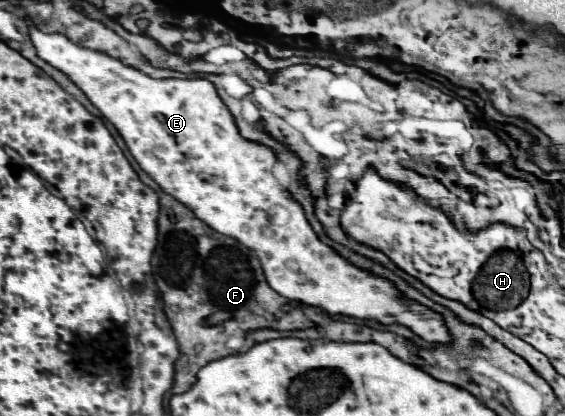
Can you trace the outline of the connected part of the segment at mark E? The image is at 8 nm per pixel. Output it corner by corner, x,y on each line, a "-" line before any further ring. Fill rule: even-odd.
30,24
30,40
44,58
54,68
62,70
88,98
90,102
114,124
114,128
124,138
130,154
136,158
140,168
170,196
186,204
198,218
202,218
216,232
236,238
246,248
254,250
258,256
268,284
284,298
324,308
328,314
344,314
354,318
378,320
382,324
404,324
414,334
428,342
450,342
450,334
438,314
426,308
400,300
394,286
382,278
370,276
364,270
354,268
340,256
336,256
328,246
324,246
314,230
310,228
298,202
290,198
286,188
282,188
272,176
272,168
278,162
276,156
262,144
248,142
238,134
232,114
216,94
216,88
206,78
186,78
186,80
154,80
140,70
124,66
116,58
106,54
80,48
70,42
64,34
44,34
-
264,228
272,228
274,234
262,234

